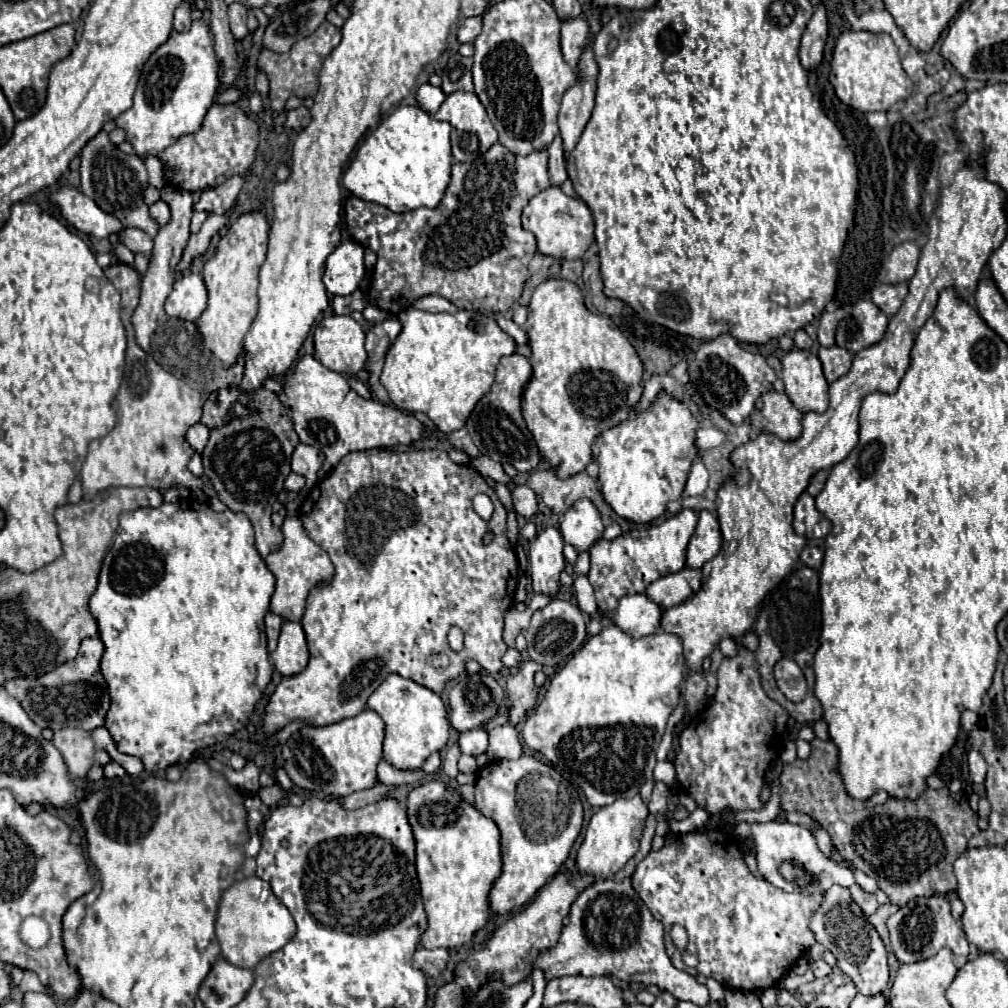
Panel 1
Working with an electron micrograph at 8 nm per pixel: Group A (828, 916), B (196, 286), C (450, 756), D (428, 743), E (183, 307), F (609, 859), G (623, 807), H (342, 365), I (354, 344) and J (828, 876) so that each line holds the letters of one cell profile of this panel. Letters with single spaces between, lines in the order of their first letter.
A
B E
C
D
F G
H I
J

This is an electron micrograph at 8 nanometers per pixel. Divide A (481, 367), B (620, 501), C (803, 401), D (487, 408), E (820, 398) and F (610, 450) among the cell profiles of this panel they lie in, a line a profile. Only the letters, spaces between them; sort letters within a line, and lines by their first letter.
A
B F
C E
D

